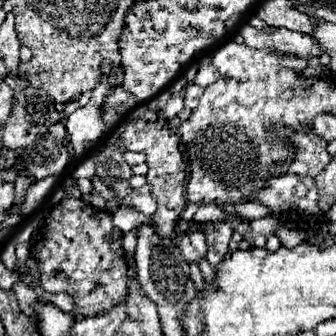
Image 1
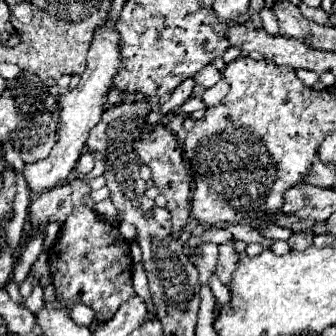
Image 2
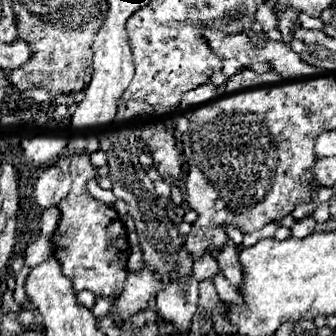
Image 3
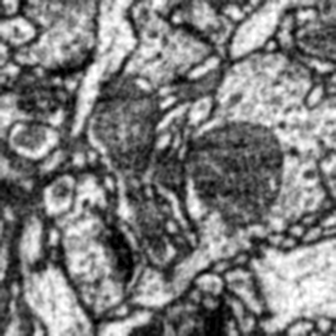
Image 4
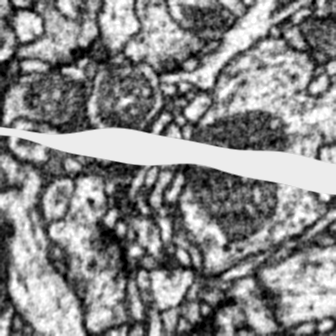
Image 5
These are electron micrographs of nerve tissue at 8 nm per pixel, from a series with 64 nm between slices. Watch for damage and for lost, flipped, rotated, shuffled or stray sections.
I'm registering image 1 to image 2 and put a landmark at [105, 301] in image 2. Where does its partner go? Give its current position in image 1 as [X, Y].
[95, 290]

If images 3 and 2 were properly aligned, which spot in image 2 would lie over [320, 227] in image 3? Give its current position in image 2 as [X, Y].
[321, 238]

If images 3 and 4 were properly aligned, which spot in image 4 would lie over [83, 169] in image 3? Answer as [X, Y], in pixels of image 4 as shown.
[86, 190]

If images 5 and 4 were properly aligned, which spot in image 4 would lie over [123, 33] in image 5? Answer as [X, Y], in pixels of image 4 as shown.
[122, 41]

